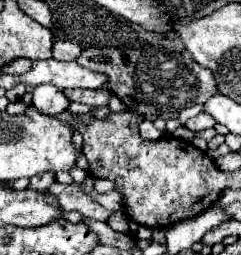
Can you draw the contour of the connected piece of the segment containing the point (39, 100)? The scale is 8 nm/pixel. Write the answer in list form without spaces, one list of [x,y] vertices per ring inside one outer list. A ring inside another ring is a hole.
[[[38,85],[32,93],[32,105],[44,115],[60,115],[68,107],[68,99],[54,85]]]

